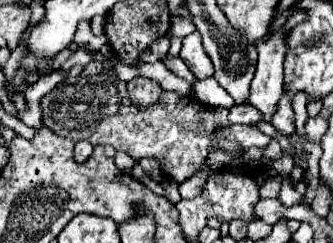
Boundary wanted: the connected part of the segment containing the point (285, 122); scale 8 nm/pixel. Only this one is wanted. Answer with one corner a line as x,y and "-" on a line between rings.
283,90
279,106
271,118
271,124
277,128
277,132
281,136
289,136
295,130
295,122
293,122
293,108
291,108
291,94
287,94

